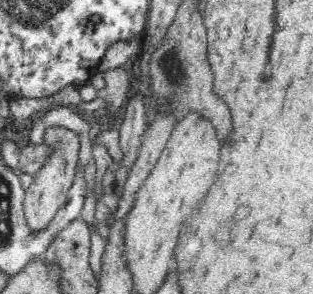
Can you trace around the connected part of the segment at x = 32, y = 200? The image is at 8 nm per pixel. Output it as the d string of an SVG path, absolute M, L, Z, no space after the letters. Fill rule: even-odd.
M54 125L45 131L45 142L53 148L52 156L36 173L32 184L25 190L23 212L28 223L29 234L42 235L51 226L51 222L67 204L68 190L74 180L74 166L79 152L79 136L61 126Z

